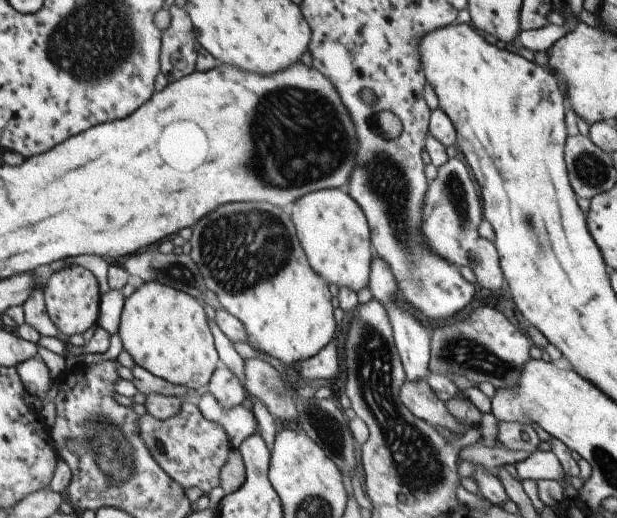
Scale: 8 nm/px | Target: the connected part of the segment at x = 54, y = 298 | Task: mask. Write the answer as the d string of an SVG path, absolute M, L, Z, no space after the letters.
M80 265L66 267L54 275L48 277L45 283L45 302L50 319L60 332L67 336L84 333L92 327L96 327L100 319L100 287L96 275Z

